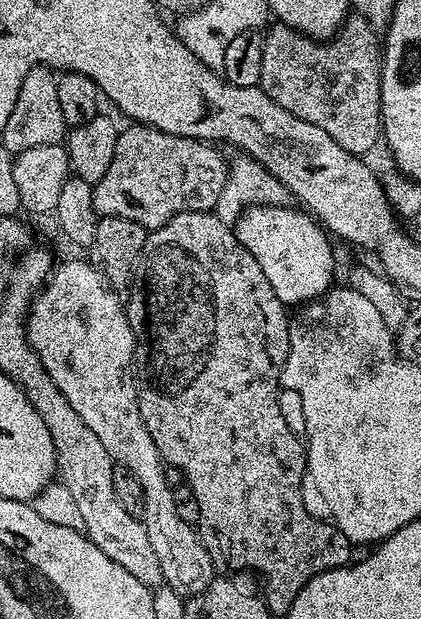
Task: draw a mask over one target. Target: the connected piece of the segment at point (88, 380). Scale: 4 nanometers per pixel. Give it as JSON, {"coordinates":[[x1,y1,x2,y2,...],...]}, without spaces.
{"coordinates":[[64,261,61,265,59,262,45,281,44,288,32,298,32,307,26,318,28,342,32,344,42,367,46,367,46,375,50,375,54,387,58,387,58,391,62,391,66,397,66,403,78,411,82,423,86,423,86,427,98,435,98,440,102,442,102,447,106,447,113,462,126,466,134,479,138,479,144,496,142,520,146,527,146,539,150,539,150,547,154,547,154,555,158,555,158,567,162,567,166,584,178,591,182,598,198,597,214,579,212,556,206,551,197,526,178,515,178,507,174,507,173,486,168,485,168,477,164,474,166,466,160,459,158,447,154,447,154,439,150,439,150,431,146,431,146,423,142,423,136,402,137,382,134,380,136,340,125,306,121,298,120,301,116,298,119,296,96,266,84,261]]}

